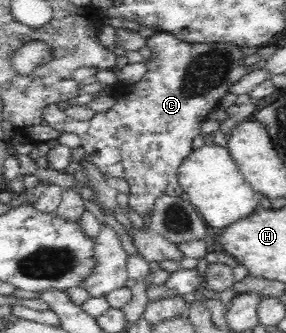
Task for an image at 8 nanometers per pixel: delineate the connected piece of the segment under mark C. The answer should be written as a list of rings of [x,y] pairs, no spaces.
[[[155,33],[147,38],[146,48],[150,51],[147,58],[150,60],[150,63],[146,63],[147,72],[144,74],[144,77],[140,79],[138,83],[131,84],[129,93],[120,95],[118,101],[116,101],[116,105],[110,107],[106,113],[95,113],[90,121],[76,121],[66,115],[65,111],[60,110],[56,104],[47,106],[43,112],[43,119],[55,131],[58,131],[60,134],[73,133],[82,138],[82,148],[84,148],[84,151],[86,152],[85,159],[94,164],[94,166],[102,172],[104,177],[126,179],[129,185],[129,205],[132,209],[136,209],[140,215],[146,215],[148,211],[152,211],[155,201],[159,197],[162,197],[163,195],[180,196],[185,192],[178,181],[179,168],[184,162],[184,159],[192,153],[192,143],[195,137],[201,134],[201,124],[207,120],[208,115],[216,109],[220,101],[230,94],[230,87],[232,87],[236,81],[242,79],[242,77],[248,73],[248,69],[250,69],[250,66],[244,63],[245,56],[242,49],[228,43],[188,44],[185,42],[181,43],[181,41],[176,39],[176,36],[172,35],[172,33]]]

